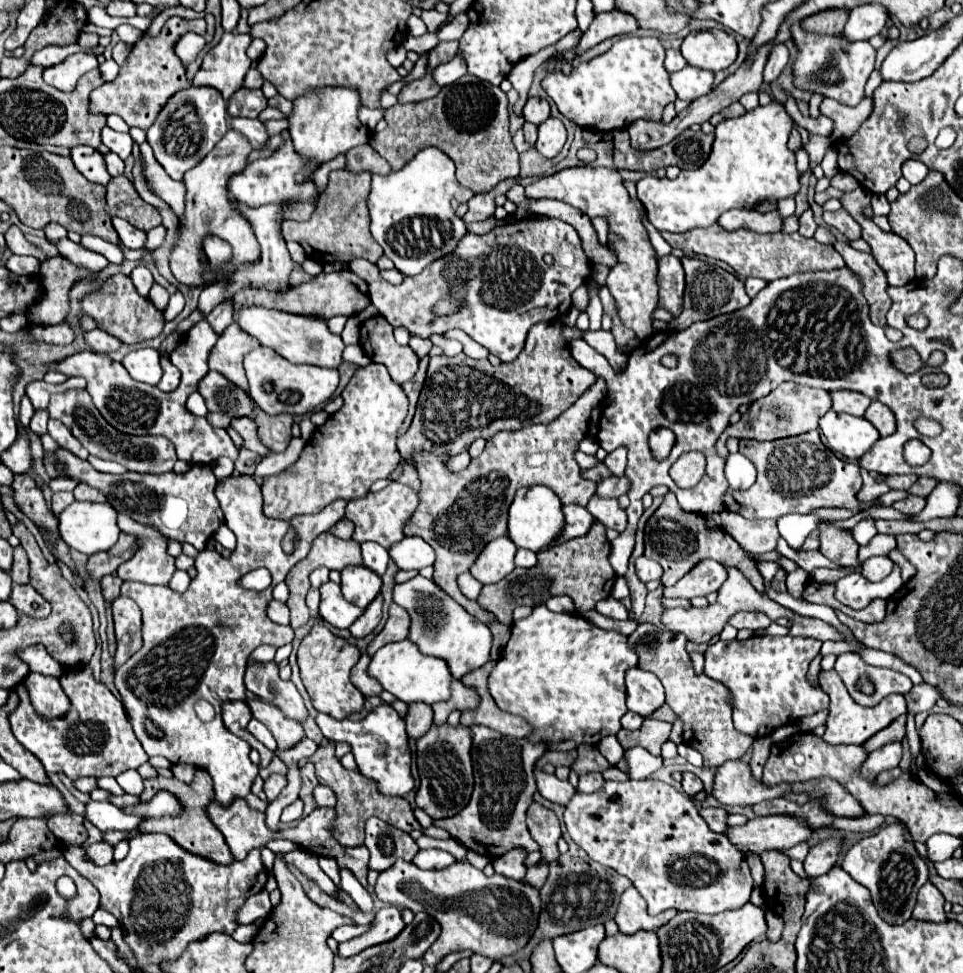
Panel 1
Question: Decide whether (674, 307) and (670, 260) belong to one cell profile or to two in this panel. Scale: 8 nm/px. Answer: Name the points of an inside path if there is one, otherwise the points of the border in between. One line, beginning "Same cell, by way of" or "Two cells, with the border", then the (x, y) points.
Same cell, by way of (672, 284)

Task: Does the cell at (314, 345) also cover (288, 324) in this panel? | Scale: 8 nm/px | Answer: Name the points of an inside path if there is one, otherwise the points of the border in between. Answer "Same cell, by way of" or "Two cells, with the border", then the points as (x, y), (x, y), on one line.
Same cell, by way of (300, 339)

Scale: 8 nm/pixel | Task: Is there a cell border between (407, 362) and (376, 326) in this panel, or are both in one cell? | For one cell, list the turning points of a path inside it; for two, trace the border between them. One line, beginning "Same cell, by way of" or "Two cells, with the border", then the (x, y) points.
Same cell, by way of (388, 351)

